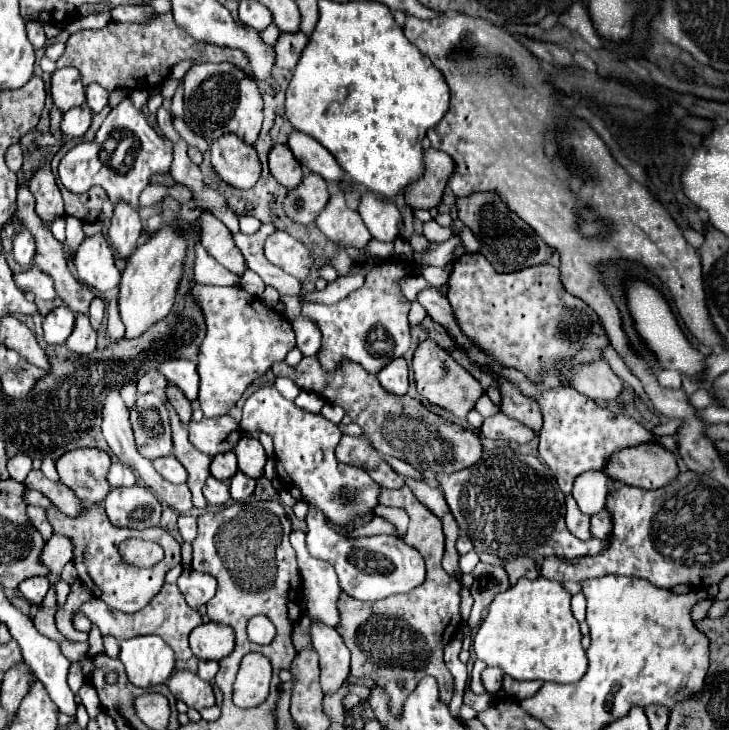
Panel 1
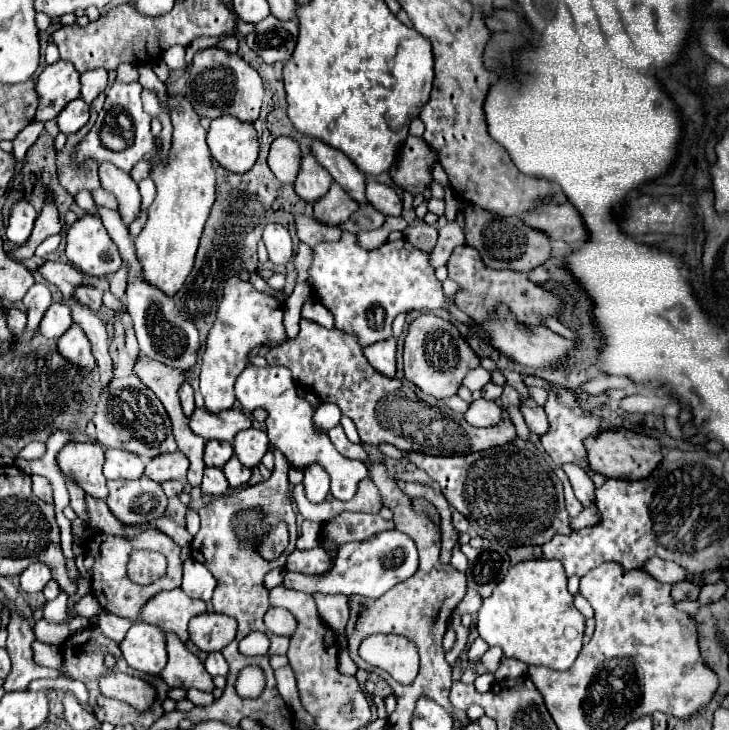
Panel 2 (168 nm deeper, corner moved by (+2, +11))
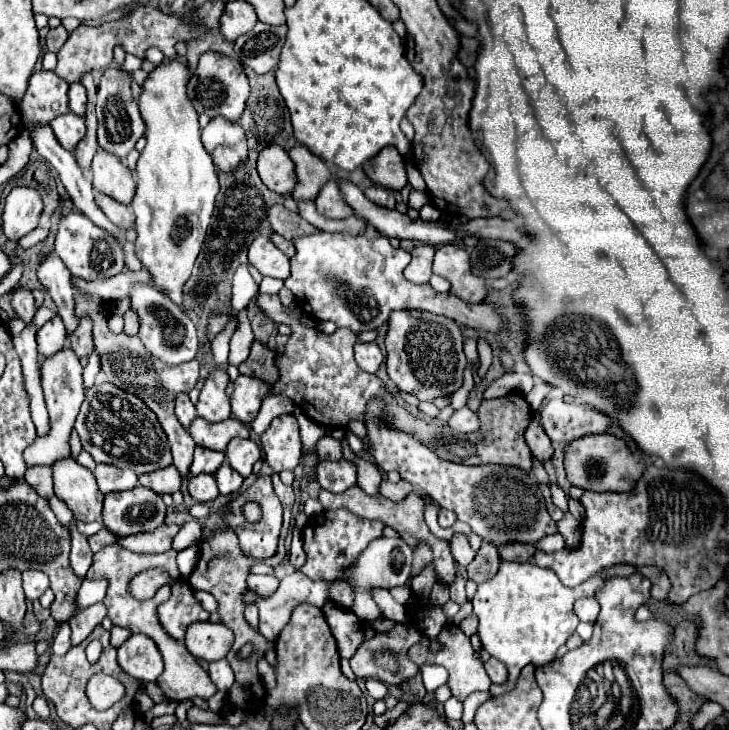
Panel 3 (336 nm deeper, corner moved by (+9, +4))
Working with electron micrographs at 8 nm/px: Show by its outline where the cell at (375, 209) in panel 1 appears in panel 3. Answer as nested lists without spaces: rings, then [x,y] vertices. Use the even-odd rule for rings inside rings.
[[[374,185],[374,187],[370,187],[370,189],[364,189],[364,195],[366,195],[372,203],[376,203],[376,205],[380,205],[380,207],[386,207],[386,209],[396,209],[396,199],[394,199],[394,193],[392,193],[390,189],[386,189],[386,187]]]

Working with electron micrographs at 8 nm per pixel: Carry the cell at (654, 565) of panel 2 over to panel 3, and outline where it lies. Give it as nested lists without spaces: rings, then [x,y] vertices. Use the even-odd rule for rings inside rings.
[[[502,563],[498,575],[478,585],[472,599],[474,615],[480,621],[478,637],[482,647],[510,671],[510,681],[506,687],[492,687],[490,693],[500,695],[514,687],[524,665],[542,667],[554,661],[558,649],[568,641],[578,625],[578,617],[572,611],[574,601],[578,597],[594,595],[608,577],[628,577],[632,573],[636,573],[636,567],[610,567],[610,575],[598,575],[598,579],[588,579],[580,587],[570,589],[562,585],[554,571],[542,569],[534,563]]]

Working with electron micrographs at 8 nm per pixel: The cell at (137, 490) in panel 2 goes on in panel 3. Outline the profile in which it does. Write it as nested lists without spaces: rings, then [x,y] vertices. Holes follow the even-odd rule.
[[[142,485],[104,497],[104,527],[120,537],[152,531],[164,523],[164,517],[166,505],[162,497]]]

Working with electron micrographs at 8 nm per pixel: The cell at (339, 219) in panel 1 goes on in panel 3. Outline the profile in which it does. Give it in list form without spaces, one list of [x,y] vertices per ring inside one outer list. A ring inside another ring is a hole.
[[[330,179],[322,187],[322,191],[314,203],[316,203],[316,211],[320,215],[324,215],[326,219],[348,219],[354,215],[354,211],[344,203],[344,199],[338,191],[336,179]]]

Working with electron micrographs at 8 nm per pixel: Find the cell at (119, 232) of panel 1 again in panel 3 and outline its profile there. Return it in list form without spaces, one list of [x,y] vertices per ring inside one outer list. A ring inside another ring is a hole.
[[[98,151],[92,161],[92,173],[96,191],[110,195],[122,205],[132,203],[136,185],[132,181],[132,173],[120,159],[114,159],[114,155],[106,155],[106,151]]]

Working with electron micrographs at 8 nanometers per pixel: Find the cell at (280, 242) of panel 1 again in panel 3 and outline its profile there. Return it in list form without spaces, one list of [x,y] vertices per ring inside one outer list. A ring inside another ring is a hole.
[[[268,237],[254,239],[248,249],[248,261],[266,277],[286,279],[290,275],[290,259]]]

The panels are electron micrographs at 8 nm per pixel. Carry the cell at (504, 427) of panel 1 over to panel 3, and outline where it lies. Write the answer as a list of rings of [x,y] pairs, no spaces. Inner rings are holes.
[[[462,407],[462,409],[454,411],[448,425],[458,433],[474,433],[480,427],[480,419],[478,419],[478,413],[474,413],[468,407]]]

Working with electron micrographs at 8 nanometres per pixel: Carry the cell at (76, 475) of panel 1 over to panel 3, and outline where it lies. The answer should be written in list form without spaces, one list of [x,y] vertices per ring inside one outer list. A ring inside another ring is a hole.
[[[64,457],[52,465],[52,473],[54,473],[54,493],[72,509],[74,519],[78,521],[100,519],[104,495],[98,489],[90,469],[78,465],[72,457]]]

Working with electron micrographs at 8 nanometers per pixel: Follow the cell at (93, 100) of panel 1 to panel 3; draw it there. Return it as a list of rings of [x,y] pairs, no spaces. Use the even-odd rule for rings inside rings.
[[[72,83],[68,97],[70,97],[70,111],[76,115],[84,115],[84,111],[86,111],[86,89],[82,87],[82,83]]]

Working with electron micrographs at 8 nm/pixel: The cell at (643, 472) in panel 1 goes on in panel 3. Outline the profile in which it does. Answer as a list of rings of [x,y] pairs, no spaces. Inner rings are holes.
[[[608,433],[602,435],[590,435],[582,439],[574,439],[566,447],[566,459],[564,459],[566,475],[568,481],[580,489],[590,489],[590,491],[632,491],[636,481],[644,475],[646,463],[638,459],[628,445]]]

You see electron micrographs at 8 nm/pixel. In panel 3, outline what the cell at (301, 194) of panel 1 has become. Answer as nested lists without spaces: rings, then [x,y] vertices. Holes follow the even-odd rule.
[[[294,147],[290,151],[290,159],[296,163],[298,183],[292,189],[294,201],[314,201],[324,187],[324,183],[332,177],[330,169],[318,155],[310,153],[306,147]]]

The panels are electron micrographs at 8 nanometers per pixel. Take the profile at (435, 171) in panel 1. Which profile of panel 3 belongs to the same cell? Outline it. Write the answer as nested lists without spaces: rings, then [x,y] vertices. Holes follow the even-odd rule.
[[[384,147],[370,163],[366,163],[364,173],[376,183],[392,191],[402,191],[408,183],[406,165],[396,147]]]

